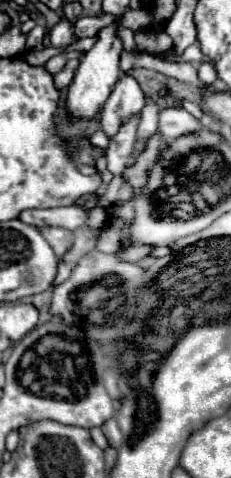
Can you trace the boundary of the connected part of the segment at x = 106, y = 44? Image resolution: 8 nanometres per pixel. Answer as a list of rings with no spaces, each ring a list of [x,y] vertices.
[[[106,26],[100,34],[98,34],[98,42],[94,44],[94,48],[90,52],[84,54],[84,58],[80,58],[78,68],[74,70],[74,78],[68,86],[66,92],[66,110],[70,114],[72,120],[94,120],[100,112],[100,106],[104,106],[104,102],[108,100],[108,96],[112,94],[118,78],[120,78],[120,52],[122,52],[122,42],[116,34],[116,26]]]

